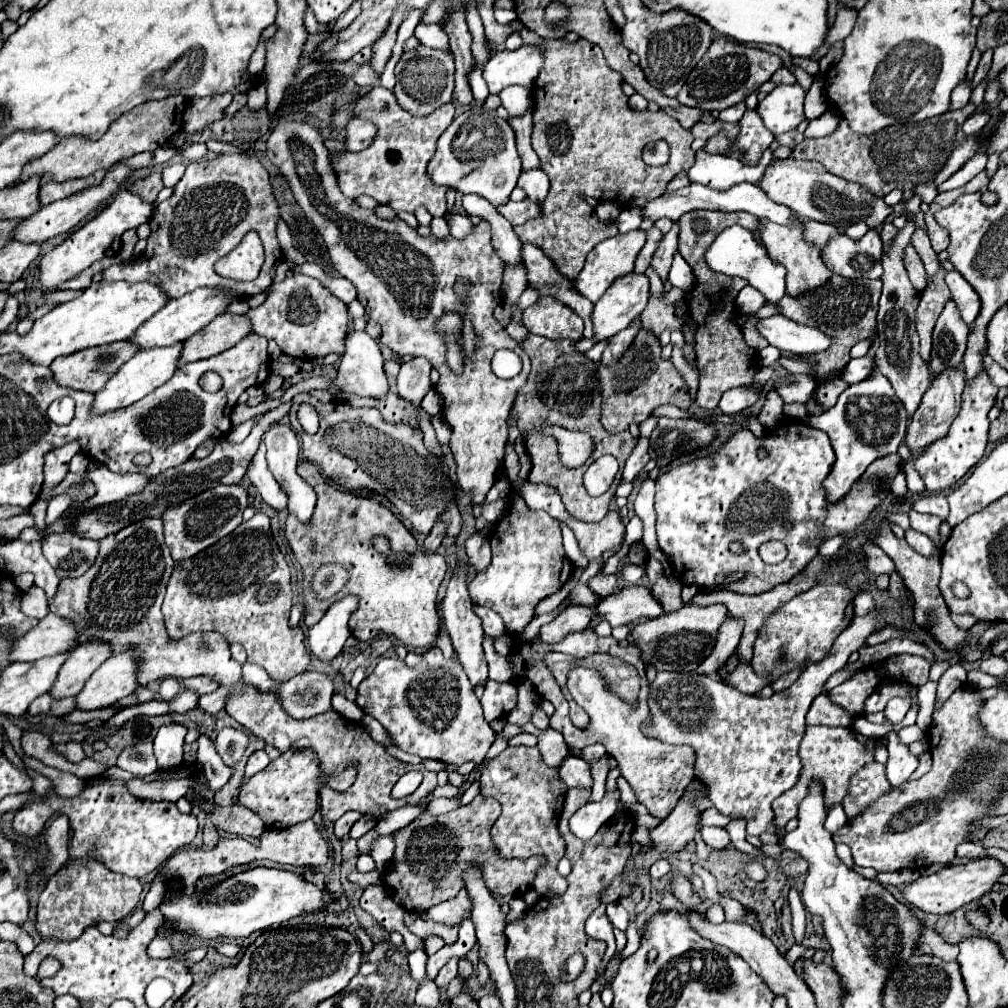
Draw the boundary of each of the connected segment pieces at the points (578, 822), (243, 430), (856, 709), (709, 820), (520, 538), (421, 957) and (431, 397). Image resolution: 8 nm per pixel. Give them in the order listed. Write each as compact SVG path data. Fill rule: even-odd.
M620 791L606 793L600 803L588 803L586 807L578 809L570 819L570 829L580 839L592 839L596 831L618 811Z
M264 413L257 414L245 423L237 426L233 426L230 433L227 435L227 439L232 444L241 443L250 433L253 425L258 421Z
M866 667L866 669L858 671L850 681L828 691L828 695L850 717L856 719L856 717L864 715L864 701L866 701L866 697L870 697L874 693L878 683L880 683L880 675L876 673L876 669Z
M712 807L702 812L700 823L702 826L725 827L732 820L731 817L722 815L715 807Z
M510 509L496 523L494 535L490 537L492 563L484 575L472 579L468 591L476 605L494 609L502 617L508 633L518 635L532 621L536 605L554 595L568 581L574 567L564 553L560 525L546 511L528 509L522 517Z
M418 947L416 951L412 951L408 955L408 963L410 963L410 975L416 983L422 983L424 981L424 969L426 969L426 951L424 947Z
M430 389L430 393L423 398L421 406L429 415L434 416L442 410L442 397L434 393L434 389Z

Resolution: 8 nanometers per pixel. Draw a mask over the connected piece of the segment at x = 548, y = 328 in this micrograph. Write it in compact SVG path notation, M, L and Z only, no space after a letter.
M540 297L534 305L522 311L522 323L530 333L548 339L578 341L584 331L582 319L570 307L564 307L564 303L556 303L556 299L550 297Z

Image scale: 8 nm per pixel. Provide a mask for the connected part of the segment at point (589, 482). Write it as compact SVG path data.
M610 455L596 459L584 474L583 482L591 496L600 496L605 493L614 481L618 471L618 461Z

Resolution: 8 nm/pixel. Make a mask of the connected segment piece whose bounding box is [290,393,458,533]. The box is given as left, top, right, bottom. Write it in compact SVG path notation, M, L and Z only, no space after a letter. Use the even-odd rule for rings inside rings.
M300 393L292 399L290 425L296 435L300 435L304 459L320 465L326 477L348 489L368 487L382 493L412 523L418 533L430 533L448 505L456 501L458 483L448 477L442 459L424 445L422 431L410 427L408 423L392 425L386 423L376 409L352 407L344 401L322 403L308 393ZM304 401L312 401L312 405L318 407L320 431L316 435L304 433L298 423L296 411Z

